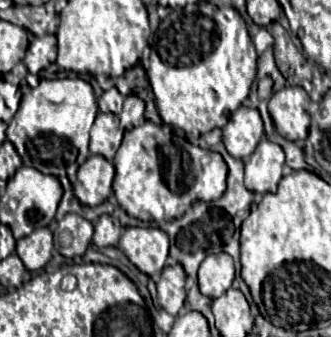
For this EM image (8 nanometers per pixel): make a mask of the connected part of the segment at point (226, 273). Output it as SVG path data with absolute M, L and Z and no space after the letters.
M216 253L210 255L202 261L200 271L198 271L198 281L200 281L200 293L216 299L226 289L230 289L234 281L234 261L228 253Z

